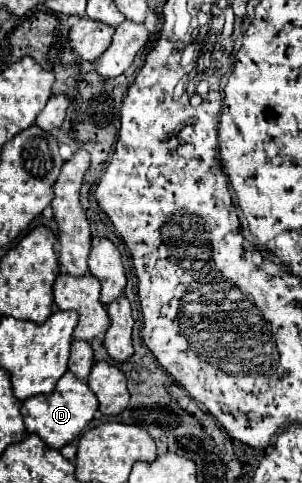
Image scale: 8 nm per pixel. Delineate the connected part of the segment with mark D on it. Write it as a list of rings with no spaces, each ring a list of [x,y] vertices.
[[[66,372],[58,382],[52,394],[46,396],[34,396],[22,402],[20,412],[24,416],[24,426],[28,434],[38,434],[50,448],[60,450],[62,446],[70,444],[94,418],[94,412],[98,410],[98,400],[94,392],[88,388],[86,382],[74,380],[70,372]]]

